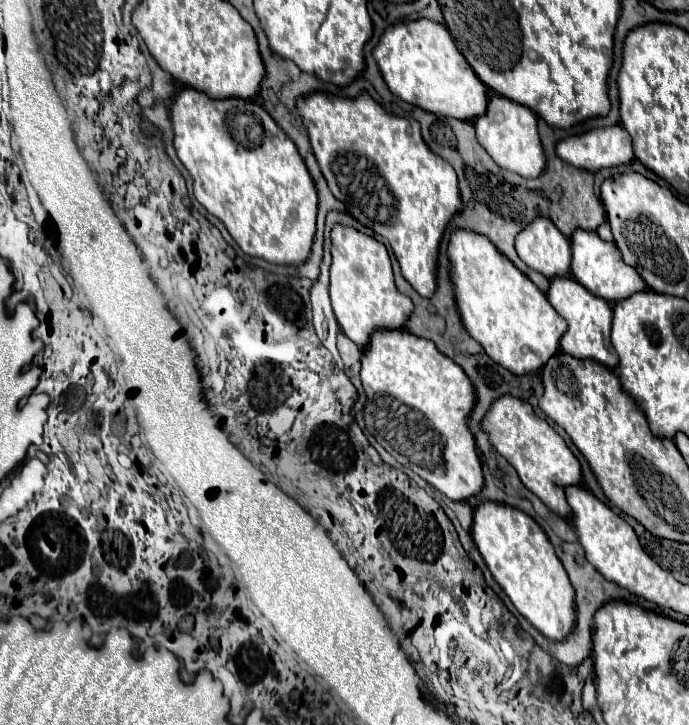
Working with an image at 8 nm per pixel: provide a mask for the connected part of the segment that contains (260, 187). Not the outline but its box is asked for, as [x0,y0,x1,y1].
[172,88,318,264]

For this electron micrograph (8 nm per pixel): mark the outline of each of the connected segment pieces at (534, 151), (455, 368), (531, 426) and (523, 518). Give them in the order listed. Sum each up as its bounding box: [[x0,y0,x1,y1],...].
[[474,96,546,178],[360,330,482,502],[482,396,582,518],[472,502,576,640]]

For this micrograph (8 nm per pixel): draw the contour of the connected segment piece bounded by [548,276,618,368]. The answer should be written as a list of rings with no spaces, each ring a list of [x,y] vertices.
[[[554,278],[548,288],[548,300],[554,306],[562,318],[568,322],[568,330],[560,340],[560,348],[566,354],[572,354],[576,358],[590,358],[600,362],[606,368],[614,368],[618,364],[616,352],[612,350],[610,342],[610,326],[612,326],[612,310],[606,300],[590,294],[580,286],[574,278]]]

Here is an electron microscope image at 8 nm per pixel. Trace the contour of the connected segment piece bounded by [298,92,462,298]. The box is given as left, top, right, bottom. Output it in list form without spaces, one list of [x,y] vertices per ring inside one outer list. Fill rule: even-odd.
[[[324,92],[308,94],[300,98],[298,112],[308,128],[310,144],[320,170],[330,186],[330,192],[344,202],[348,214],[352,214],[360,224],[366,224],[376,234],[388,240],[400,268],[402,276],[412,284],[412,288],[430,298],[436,290],[436,264],[438,246],[446,224],[454,214],[462,210],[462,200],[458,194],[456,172],[438,154],[432,154],[420,136],[420,124],[416,120],[406,120],[386,112],[368,94],[358,98],[338,98]]]

